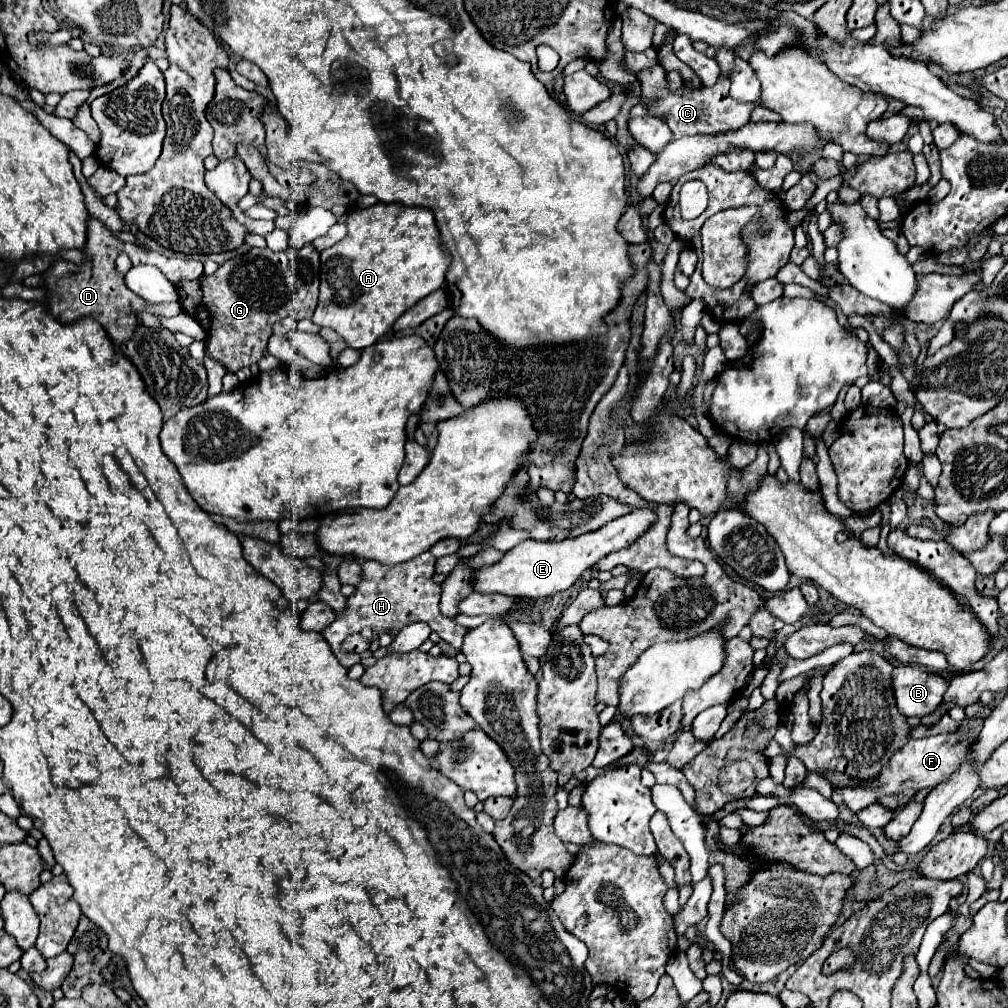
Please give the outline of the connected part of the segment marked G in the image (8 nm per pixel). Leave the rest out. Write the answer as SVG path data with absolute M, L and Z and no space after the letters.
M307 243L303 249L293 251L287 247L285 251L271 251L269 247L259 249L251 247L247 253L231 257L213 275L201 275L193 281L181 279L175 283L175 289L179 293L181 309L195 317L195 321L205 331L205 349L207 355L215 361L219 361L227 373L237 373L243 367L251 367L261 361L261 357L267 353L267 341L271 337L271 327L283 317L293 317L295 321L301 321L305 317L311 317L315 305L317 305L317 293L319 293L319 251Z

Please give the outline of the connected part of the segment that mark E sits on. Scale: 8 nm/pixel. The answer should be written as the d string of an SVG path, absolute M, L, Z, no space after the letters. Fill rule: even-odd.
M649 507L633 509L629 515L623 515L607 525L583 533L579 537L571 537L565 541L535 541L527 539L517 547L509 549L505 557L495 565L485 565L475 573L475 591L483 593L501 593L513 597L549 597L557 591L569 589L585 569L591 569L605 555L625 549L633 545L653 523L657 521L657 513Z

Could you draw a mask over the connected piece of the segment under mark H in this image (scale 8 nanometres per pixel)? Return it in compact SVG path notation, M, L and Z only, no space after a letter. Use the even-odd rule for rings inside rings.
M425 551L419 557L399 563L399 565L383 565L379 561L365 561L363 563L363 577L359 585L355 587L355 593L347 599L347 607L337 615L331 627L327 627L321 635L327 639L327 643L333 649L333 655L339 659L339 663L349 669L359 661L357 653L345 653L341 651L341 643L347 635L359 633L364 627L371 627L375 633L391 633L393 637L407 627L409 623L417 621L427 621L431 631L439 633L443 641L447 641L451 647L461 647L465 627L457 625L453 619L445 617L439 611L439 593L441 587L433 583L433 573L435 573L435 557Z

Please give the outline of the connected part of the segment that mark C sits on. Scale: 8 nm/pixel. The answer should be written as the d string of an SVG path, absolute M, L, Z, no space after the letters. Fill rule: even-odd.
M655 65L653 69L645 69L643 73L637 75L641 83L641 89L643 97L643 105L647 107L647 111L653 115L653 117L665 117L665 121L671 132L673 133L673 139L679 139L684 136L691 136L696 134L711 134L729 131L729 129L739 129L743 125L749 123L749 115L751 115L751 109L759 105L759 101L753 101L753 103L739 103L735 101L731 95L729 95L729 79L723 79L719 77L719 81L713 85L713 87L701 87L701 89L677 89L675 93L671 93L669 85L666 81L666 71L661 65Z

